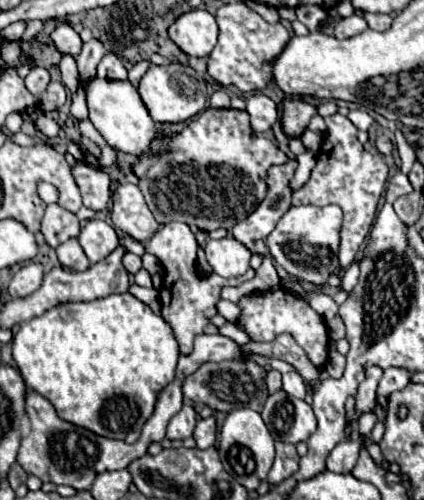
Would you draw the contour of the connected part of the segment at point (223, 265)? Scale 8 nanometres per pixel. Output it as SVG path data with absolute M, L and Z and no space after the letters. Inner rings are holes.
M225 237L225 239L209 239L205 245L207 261L211 263L213 271L221 277L239 277L249 269L249 259L251 251L239 243L235 237Z

